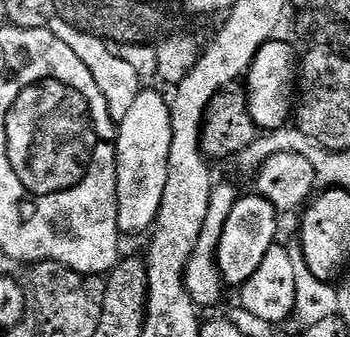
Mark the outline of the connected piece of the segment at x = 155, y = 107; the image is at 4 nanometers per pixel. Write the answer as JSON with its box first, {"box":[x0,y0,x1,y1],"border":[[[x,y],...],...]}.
{"box":[115,88,173,235],"border":[[[143,88],[139,91],[125,120],[118,123],[119,139],[115,142],[115,160],[123,158],[123,166],[115,163],[117,180],[117,220],[124,235],[150,231],[161,208],[161,196],[165,196],[165,180],[169,176],[169,148],[173,144],[171,107],[168,99],[155,90]]]}

